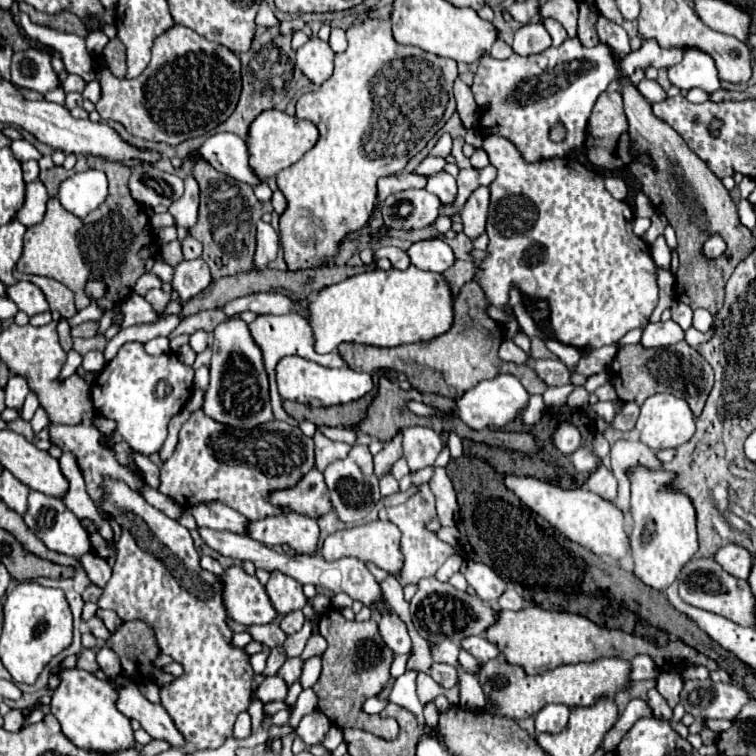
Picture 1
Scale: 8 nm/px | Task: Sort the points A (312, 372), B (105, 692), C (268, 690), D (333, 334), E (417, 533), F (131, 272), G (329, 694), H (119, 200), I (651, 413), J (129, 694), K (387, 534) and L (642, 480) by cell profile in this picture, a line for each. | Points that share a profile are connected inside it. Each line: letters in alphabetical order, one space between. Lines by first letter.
A
B
C
D
E
F H
G
I
J
K
L

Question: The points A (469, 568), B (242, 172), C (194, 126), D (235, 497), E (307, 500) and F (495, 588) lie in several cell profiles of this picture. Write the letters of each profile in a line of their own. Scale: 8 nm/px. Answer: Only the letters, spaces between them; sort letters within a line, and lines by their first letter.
A F
B
C
D
E

